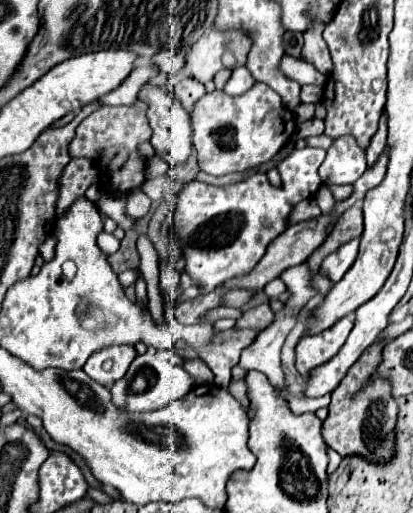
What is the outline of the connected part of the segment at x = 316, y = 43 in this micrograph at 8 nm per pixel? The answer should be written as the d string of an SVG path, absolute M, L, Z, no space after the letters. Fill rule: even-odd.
M313 23L309 31L305 31L305 45L301 51L301 59L315 65L315 69L319 69L321 73L329 75L329 69L333 69L333 65L331 65L329 49L323 41L323 29L325 23Z

